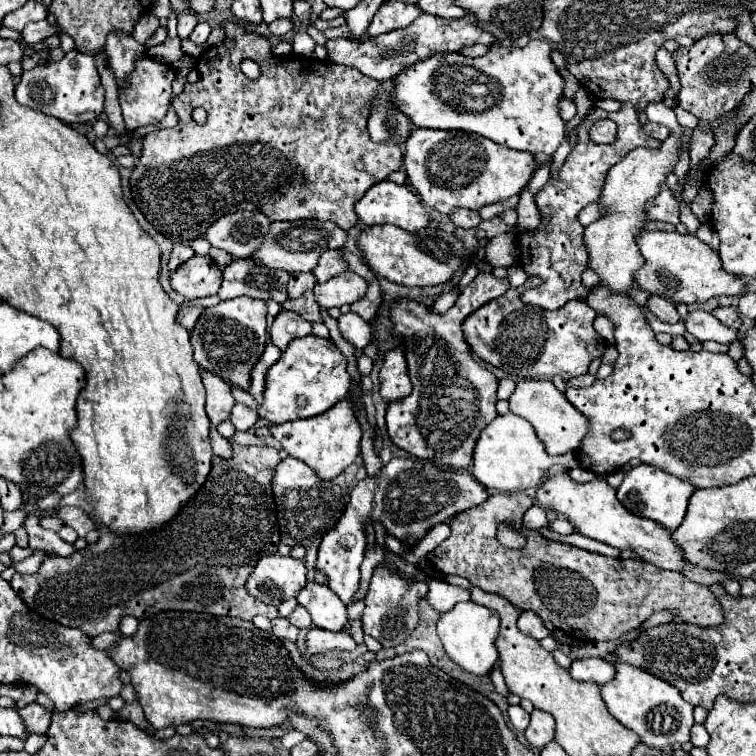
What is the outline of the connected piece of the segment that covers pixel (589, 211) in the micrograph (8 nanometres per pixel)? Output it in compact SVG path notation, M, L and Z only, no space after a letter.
M597 201L588 205L579 213L578 219L582 226L586 227L600 217L601 211L597 203L599 202Z

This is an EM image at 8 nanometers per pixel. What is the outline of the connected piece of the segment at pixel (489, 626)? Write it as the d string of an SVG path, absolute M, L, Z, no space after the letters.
M473 601L457 603L451 611L443 613L437 621L437 635L445 645L447 655L461 665L465 671L473 675L487 675L497 663L497 637L499 637L499 619L495 619L495 611Z

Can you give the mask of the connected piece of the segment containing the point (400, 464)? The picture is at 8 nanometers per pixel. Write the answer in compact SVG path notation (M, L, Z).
M409 457L409 459L391 459L375 475L375 479L365 477L363 481L359 481L351 489L349 497L351 499L347 503L343 517L323 537L315 565L315 569L327 577L329 589L335 591L339 599L345 603L351 603L355 593L359 591L359 579L361 579L359 563L363 561L365 555L365 545L367 545L365 525L369 521L381 523L385 535L391 535L401 543L407 541L407 545L415 547L435 525L451 519L453 515L465 509L483 503L489 495L483 489L483 485L479 485L467 471L455 473L439 469L429 461L417 461Z

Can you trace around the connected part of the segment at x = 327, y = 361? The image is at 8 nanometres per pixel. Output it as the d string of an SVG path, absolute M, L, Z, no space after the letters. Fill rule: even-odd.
M305 335L291 341L291 345L283 351L281 361L277 361L267 373L267 385L263 393L263 403L259 407L259 415L269 423L285 423L293 419L315 417L327 409L331 409L337 401L347 397L349 393L349 373L347 373L347 357L337 349L331 339ZM303 395L307 399L305 407L297 405L297 397Z

